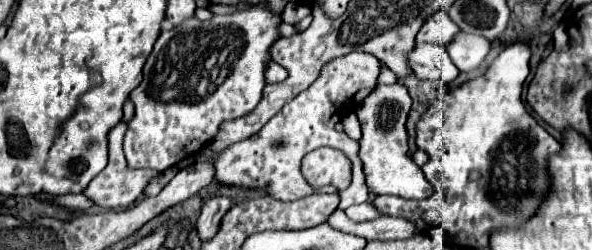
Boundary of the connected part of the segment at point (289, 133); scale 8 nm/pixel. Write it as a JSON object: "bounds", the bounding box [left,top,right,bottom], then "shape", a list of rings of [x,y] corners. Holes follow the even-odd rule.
{"bounds":[215,53,383,209],"shape":[[[349,53],[345,57],[329,61],[319,79],[305,91],[299,93],[289,105],[283,107],[259,133],[253,137],[239,141],[217,155],[215,161],[215,179],[225,185],[243,185],[267,189],[269,195],[281,201],[297,201],[315,191],[319,193],[339,193],[333,185],[325,185],[313,189],[305,177],[301,175],[301,159],[319,147],[333,147],[343,151],[353,163],[353,181],[341,191],[339,209],[347,209],[351,205],[365,203],[369,199],[369,189],[365,185],[365,173],[361,159],[357,159],[357,141],[349,139],[345,133],[337,133],[335,125],[367,97],[369,91],[375,89],[377,77],[381,73],[383,63],[371,53]],[[277,141],[283,141],[281,147],[275,147]]]}

